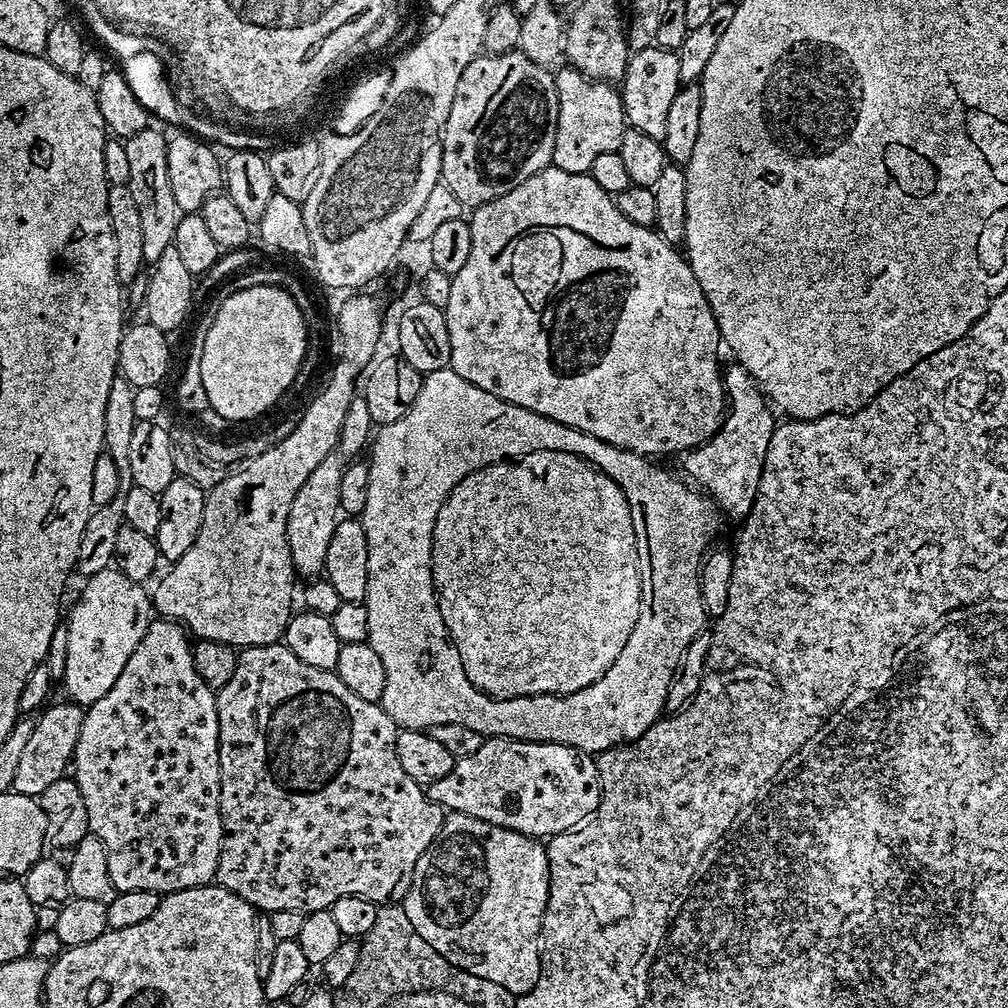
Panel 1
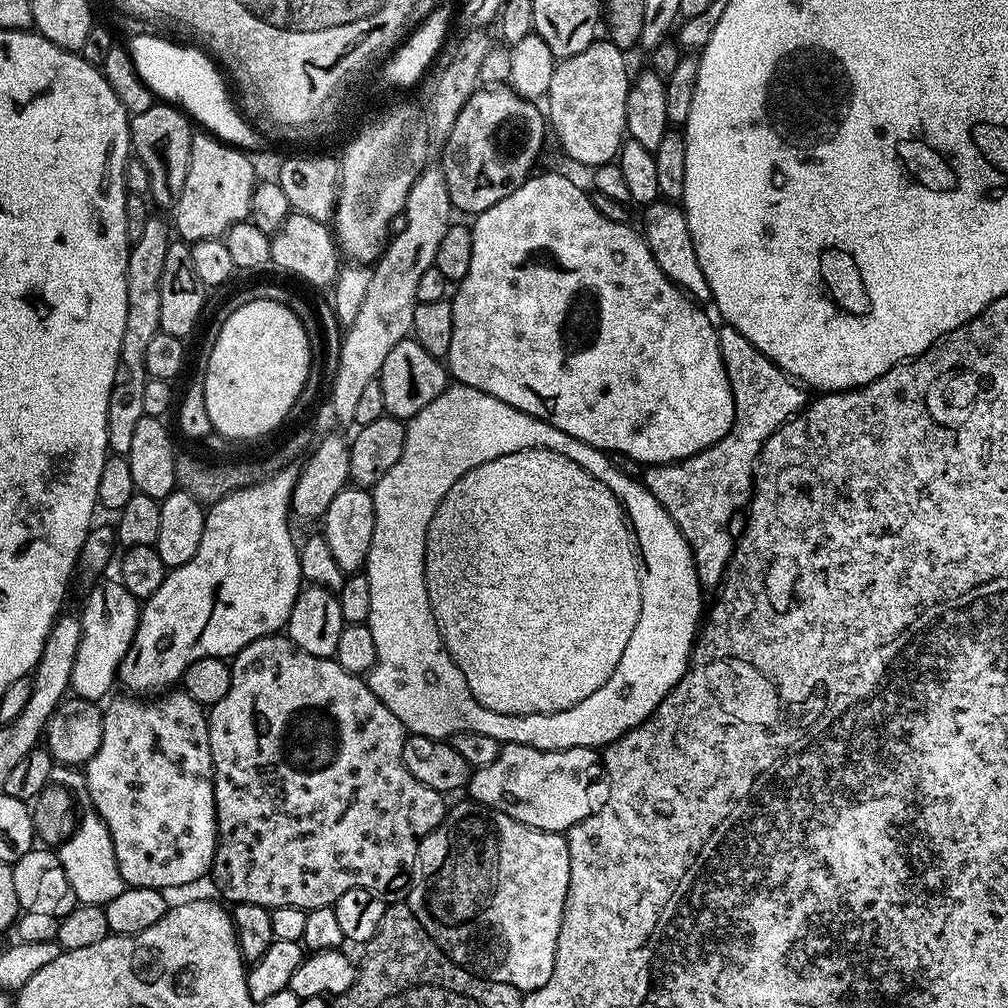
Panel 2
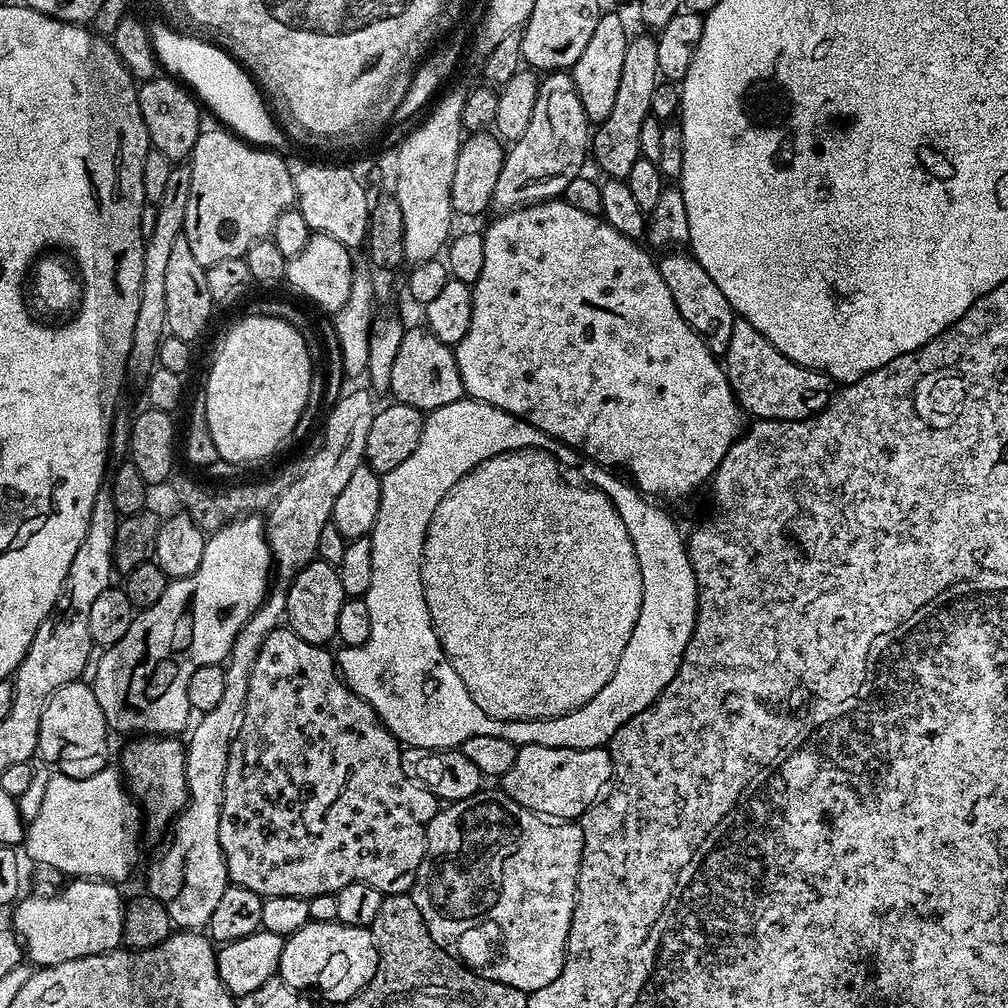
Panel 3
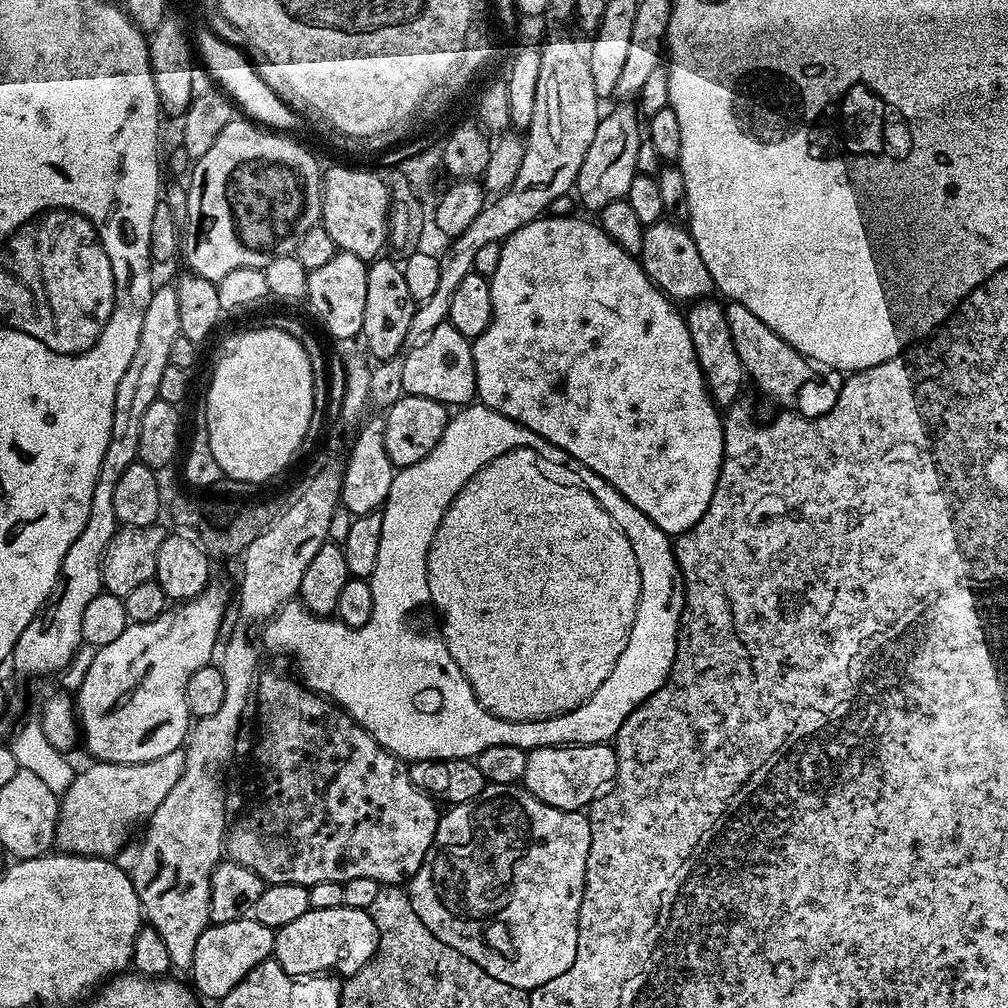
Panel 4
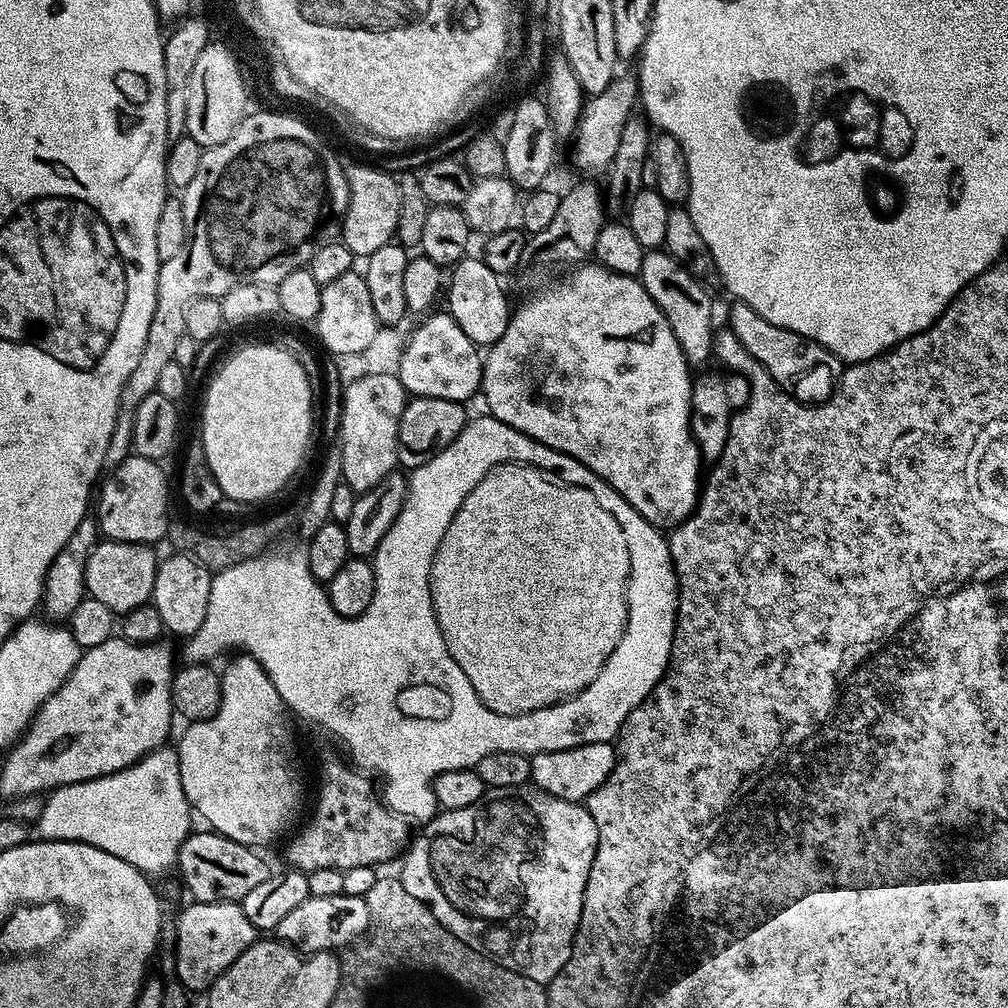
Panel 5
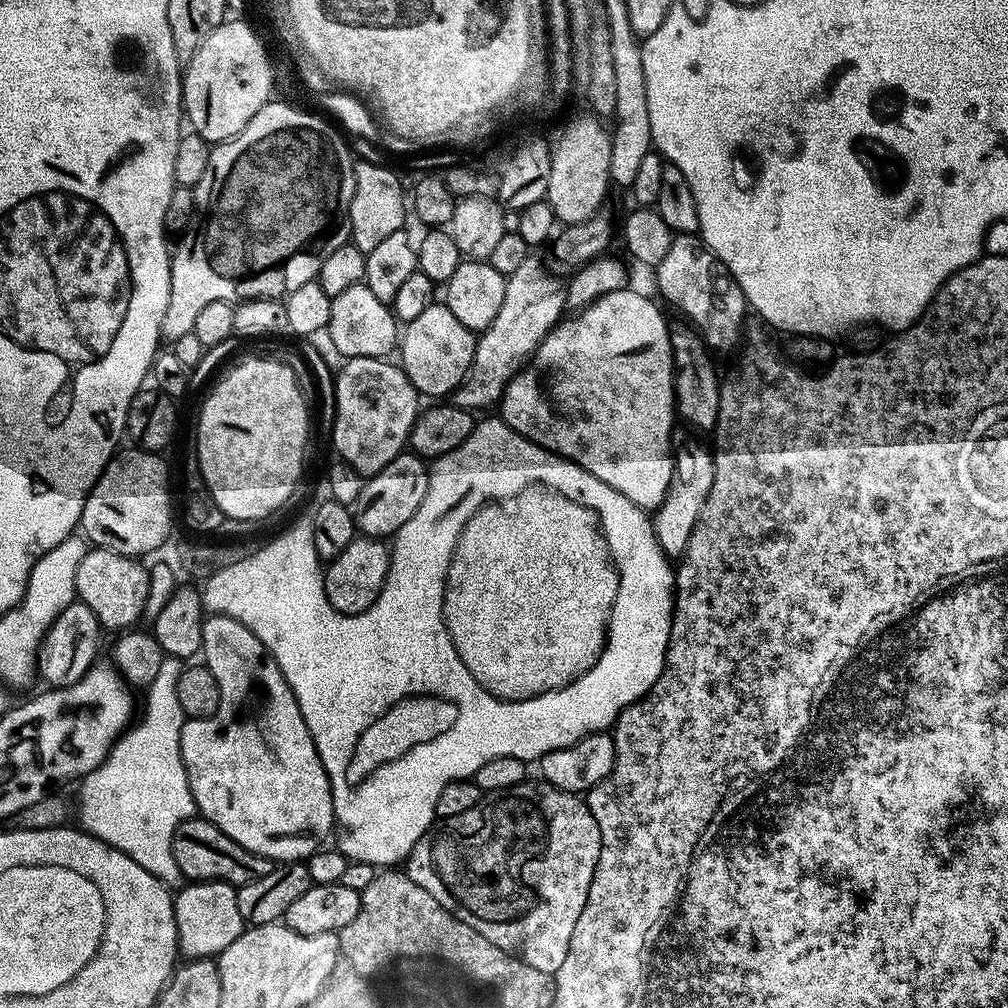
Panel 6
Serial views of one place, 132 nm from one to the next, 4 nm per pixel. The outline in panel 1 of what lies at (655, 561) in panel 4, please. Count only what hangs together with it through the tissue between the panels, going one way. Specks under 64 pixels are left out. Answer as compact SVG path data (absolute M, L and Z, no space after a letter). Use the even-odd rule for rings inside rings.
M450 366L427 373L421 379L420 393L418 398L414 398L414 406L410 406L410 410L406 410L406 414L402 414L402 418L398 418L398 422L390 422L383 425L375 433L374 439L370 444L371 452L372 460L369 459L367 461L368 469L370 470L370 486L366 494L366 506L362 513L362 523L366 530L366 542L368 543L368 557L370 558L368 594L366 597L368 613L370 614L370 634L368 635L367 643L371 644L374 650L378 650L378 658L382 658L382 666L386 666L386 690L384 691L382 707L390 713L392 721L397 726L401 729L419 728L421 730L430 730L442 722L458 722L461 726L470 726L470 730L478 730L478 734L482 734L486 738L508 736L511 740L534 740L537 744L565 744L571 748L578 748L581 752L599 754L605 752L608 748L616 747L618 744L627 744L638 739L642 734L646 734L646 730L650 730L650 726L655 720L661 719L662 713L665 711L664 703L668 697L668 687L672 684L672 677L676 675L680 667L682 654L686 650L686 646L690 646L694 634L698 634L705 627L706 609L704 607L704 595L700 589L700 565L703 564L704 557L709 551L710 545L708 543L715 538L716 531L720 528L720 520L722 521L722 513L711 496L697 490L687 479L681 478L679 475L676 477L670 469L663 468L660 465L663 463L657 462L655 459L640 456L639 453L631 452L630 450L622 450L618 446L610 446L606 442L594 438L594 434L586 434L582 430L574 430L574 426L566 426L562 422L554 422L554 418L546 418L546 414L534 414L534 410L526 410L522 406L506 402L502 398L498 398L494 394L490 394L470 382L466 382L466 378L459 376ZM538 450L558 450L566 454L580 456L584 460L590 461L595 468L601 468L610 478L614 478L614 482L618 482L618 486L626 494L626 502L630 506L630 514L632 515L634 530L636 531L636 545L638 546L638 558L640 559L642 594L640 595L638 622L634 622L634 630L630 634L626 646L622 646L622 654L618 654L618 658L610 666L610 670L606 670L606 674L602 674L602 678L598 678L598 682L586 686L586 690L578 690L574 694L566 694L565 696L509 696L507 698L497 698L488 696L485 692L478 690L472 685L466 670L462 666L462 658L458 654L455 644L448 638L448 631L440 613L440 601L436 599L436 586L432 583L432 535L434 534L434 522L438 518L438 510L442 506L442 502L446 502L450 490L454 490L454 486L458 486L458 482L462 482L462 478L466 478L466 474L491 464L497 464L503 460L514 460L517 456L534 454Z

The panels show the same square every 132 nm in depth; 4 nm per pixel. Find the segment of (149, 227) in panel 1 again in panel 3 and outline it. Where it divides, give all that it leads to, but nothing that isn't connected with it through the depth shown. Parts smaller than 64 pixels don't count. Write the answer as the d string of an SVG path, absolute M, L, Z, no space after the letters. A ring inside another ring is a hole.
M158 74L153 80L143 81L137 87L136 97L142 122L146 122L151 147L157 152L166 154L170 161L187 161L202 131L202 123L200 124L202 108L196 96L173 75Z

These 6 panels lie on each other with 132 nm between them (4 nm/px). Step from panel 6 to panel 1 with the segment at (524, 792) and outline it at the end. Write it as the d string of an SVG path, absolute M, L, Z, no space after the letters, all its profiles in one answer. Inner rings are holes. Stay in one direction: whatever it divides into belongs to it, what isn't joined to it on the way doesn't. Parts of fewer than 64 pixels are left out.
M448 812L444 818L444 825L438 834L438 838L418 858L418 866L412 871L412 885L408 887L408 893L404 896L402 907L406 918L414 925L414 930L442 954L454 966L466 970L470 974L478 974L478 978L486 978L498 982L506 990L510 990L512 995L519 998L525 992L529 992L538 982L540 977L540 954L542 951L542 941L540 939L540 927L544 921L544 911L548 901L548 850L539 839L527 836L521 832L515 832L502 826L494 826L490 822L482 822L482 818L470 818L470 814L461 812Z

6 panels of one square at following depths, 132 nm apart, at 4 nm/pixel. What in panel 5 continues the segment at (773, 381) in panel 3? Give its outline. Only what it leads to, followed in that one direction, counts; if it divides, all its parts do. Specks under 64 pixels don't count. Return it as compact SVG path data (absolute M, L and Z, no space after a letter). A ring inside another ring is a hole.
M736 300L733 305L733 308L728 312L727 327L732 329L733 334L738 338L738 342L742 342L744 349L755 360L762 362L766 374L770 374L770 378L774 378L774 382L782 391L789 392L795 400L801 400L803 404L820 404L822 401L831 398L832 393L836 390L836 383L840 381L842 371L841 360L831 350L822 346L817 340L811 340L802 334L794 334L782 326L774 326L774 322L766 322L766 318L762 318L762 314L758 314L758 310L746 306L746 302Z

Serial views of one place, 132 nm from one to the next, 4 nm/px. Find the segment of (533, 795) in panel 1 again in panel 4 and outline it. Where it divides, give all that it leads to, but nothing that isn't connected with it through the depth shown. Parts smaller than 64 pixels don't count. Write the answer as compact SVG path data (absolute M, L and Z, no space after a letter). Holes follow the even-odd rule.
M611 743L570 744L558 748L534 748L526 758L522 787L534 798L567 812L584 810L615 781L616 750Z

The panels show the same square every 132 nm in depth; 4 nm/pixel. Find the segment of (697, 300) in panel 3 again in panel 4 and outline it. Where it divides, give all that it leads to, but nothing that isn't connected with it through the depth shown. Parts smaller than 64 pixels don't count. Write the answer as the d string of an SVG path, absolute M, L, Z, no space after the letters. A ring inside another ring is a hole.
M705 298L689 303L686 308L686 319L690 330L690 342L694 342L694 354L698 358L698 366L704 375L708 393L712 395L713 402L721 409L727 410L731 404L741 399L740 392L746 385L746 373L742 366L742 358L738 358L738 350L734 350L734 338L730 338L730 322L725 305L719 304L716 298Z

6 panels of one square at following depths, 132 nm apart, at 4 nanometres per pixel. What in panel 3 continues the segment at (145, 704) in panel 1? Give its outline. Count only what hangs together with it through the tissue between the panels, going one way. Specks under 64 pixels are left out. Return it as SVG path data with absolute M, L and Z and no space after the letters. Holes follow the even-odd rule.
M144 734L141 740L132 740L120 756L119 771L132 799L142 809L142 820L152 832L169 831L170 825L179 816L188 802L186 782L186 748L175 740L175 735L158 736Z

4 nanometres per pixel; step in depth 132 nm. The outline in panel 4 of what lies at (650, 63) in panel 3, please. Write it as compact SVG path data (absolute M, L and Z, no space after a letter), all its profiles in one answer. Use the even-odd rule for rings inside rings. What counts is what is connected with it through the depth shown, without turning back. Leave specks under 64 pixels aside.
M620 102L617 103L617 108L612 108L603 113L600 117L600 121L598 122L598 130L594 130L594 142L590 142L590 150L586 150L586 158L582 158L582 170L578 170L578 178L576 179L576 183L574 185L575 195L578 197L580 195L580 200L585 204L586 207L592 211L592 214L599 213L600 208L602 206L606 206L606 202L614 202L615 200L625 199L628 195L628 191L630 190L630 182L634 182L634 178L638 175L636 171L636 163L638 162L638 150L640 149L640 142L642 139L642 117L638 111L637 105L632 102Z

